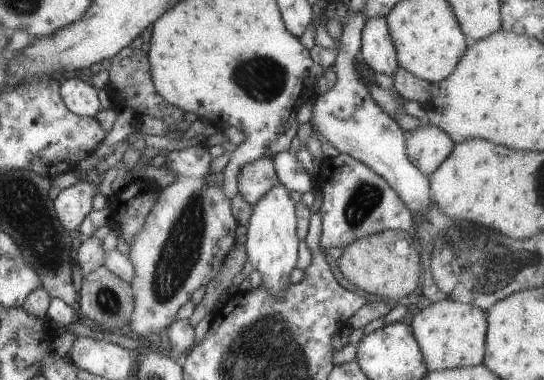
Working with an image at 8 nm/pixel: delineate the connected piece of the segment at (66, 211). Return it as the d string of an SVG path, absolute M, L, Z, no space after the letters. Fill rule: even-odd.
M81 180L68 189L62 189L53 201L56 216L68 231L75 231L93 209L93 198L98 193L97 185Z

